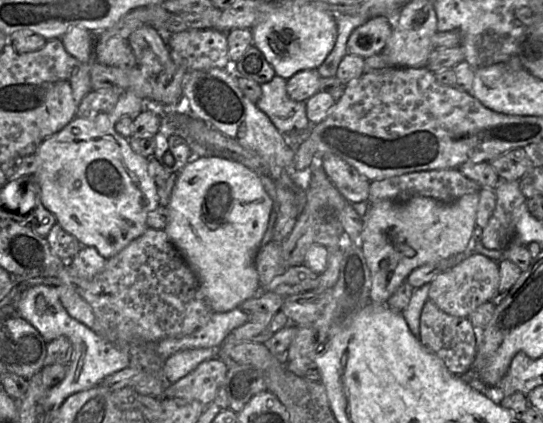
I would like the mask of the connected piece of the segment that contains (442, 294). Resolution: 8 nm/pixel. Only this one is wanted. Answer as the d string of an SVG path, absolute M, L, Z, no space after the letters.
M473 253L453 268L439 273L429 283L428 299L447 314L468 317L478 306L491 300L499 281L498 263L487 256Z

